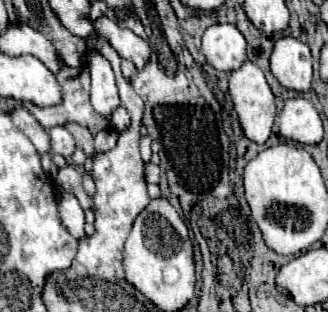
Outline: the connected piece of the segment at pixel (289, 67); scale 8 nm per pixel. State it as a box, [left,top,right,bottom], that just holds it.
[270,37,312,91]

